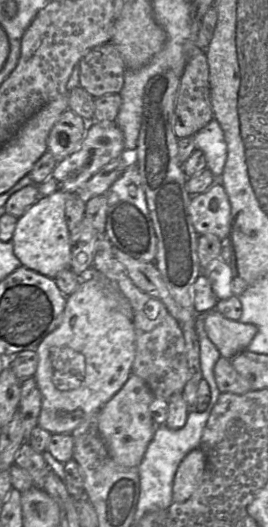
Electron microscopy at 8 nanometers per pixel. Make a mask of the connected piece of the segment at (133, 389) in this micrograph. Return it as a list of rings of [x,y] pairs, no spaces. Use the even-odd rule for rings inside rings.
[[[131,374],[123,387],[98,412],[100,435],[117,464],[138,467],[143,460],[156,428],[150,411],[154,398],[146,382]]]

